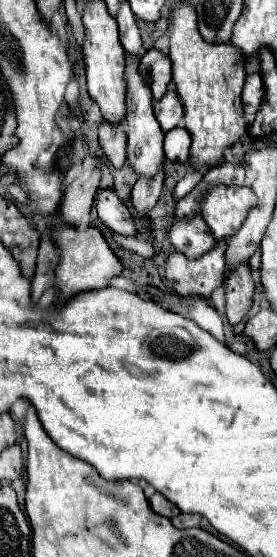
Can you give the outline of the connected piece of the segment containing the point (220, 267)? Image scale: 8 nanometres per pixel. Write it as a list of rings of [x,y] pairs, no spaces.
[[[217,240],[213,250],[199,258],[187,258],[185,254],[171,252],[165,266],[165,278],[181,296],[209,298],[211,292],[223,284],[225,250],[227,242]]]

